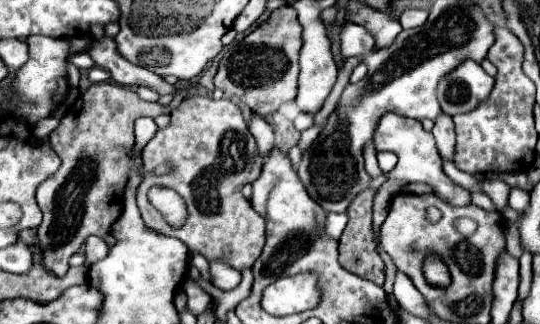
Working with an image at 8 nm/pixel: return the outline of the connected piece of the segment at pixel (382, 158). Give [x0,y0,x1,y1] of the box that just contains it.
[377,152,398,173]

